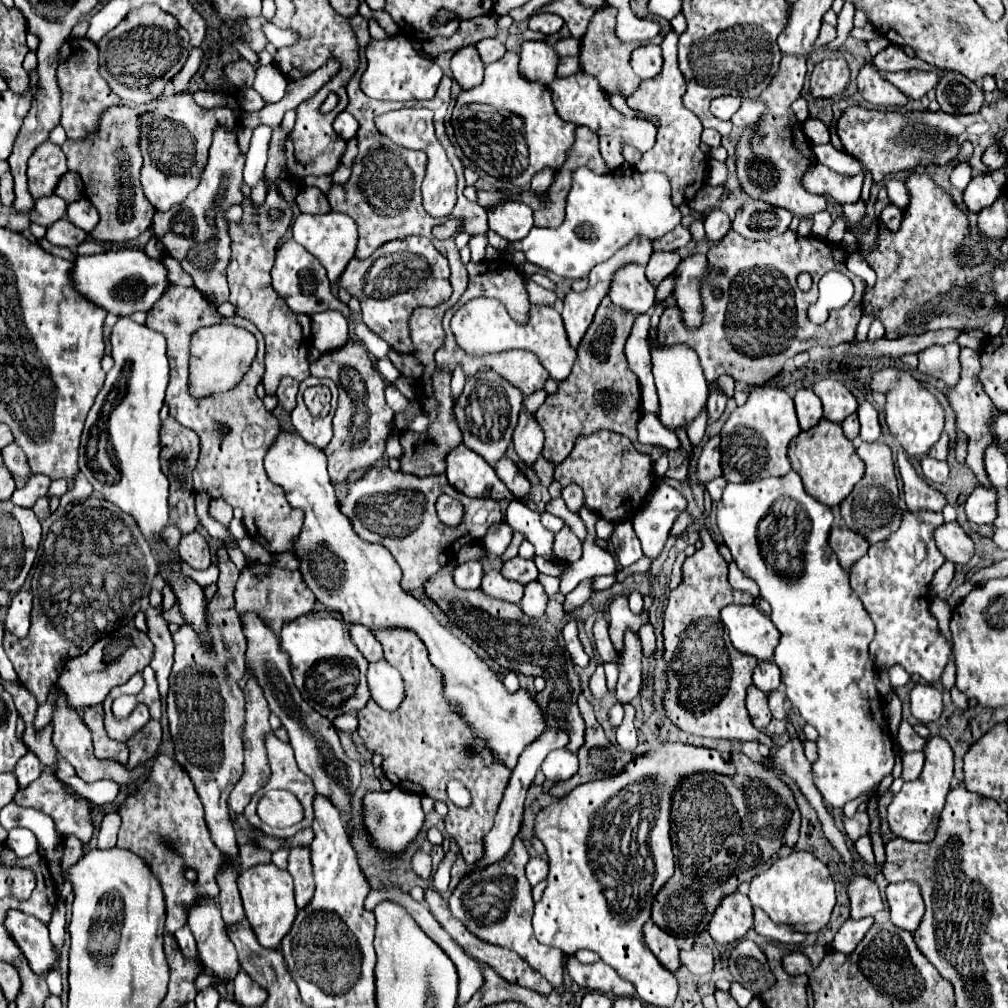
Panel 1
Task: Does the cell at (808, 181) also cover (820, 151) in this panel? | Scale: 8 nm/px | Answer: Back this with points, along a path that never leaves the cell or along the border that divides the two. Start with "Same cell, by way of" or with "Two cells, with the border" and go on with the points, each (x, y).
Two cells, with the border (817, 162), (843, 176), (856, 176), (862, 173)

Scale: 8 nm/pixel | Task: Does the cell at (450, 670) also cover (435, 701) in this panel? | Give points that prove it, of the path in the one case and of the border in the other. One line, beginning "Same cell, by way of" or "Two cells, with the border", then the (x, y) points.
Two cells, with the border (428, 654), (431, 664), (441, 675), (443, 696), (447, 699), (450, 707), (456, 711), (456, 715), (459, 716)

